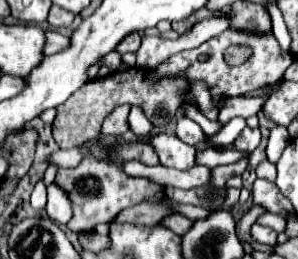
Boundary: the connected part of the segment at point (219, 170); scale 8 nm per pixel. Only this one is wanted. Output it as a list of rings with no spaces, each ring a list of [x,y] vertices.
[[[239,160],[235,164],[227,164],[227,166],[215,166],[211,170],[211,180],[209,186],[215,190],[223,190],[225,182],[233,176],[233,174],[243,174],[243,170],[247,168],[247,160]]]

